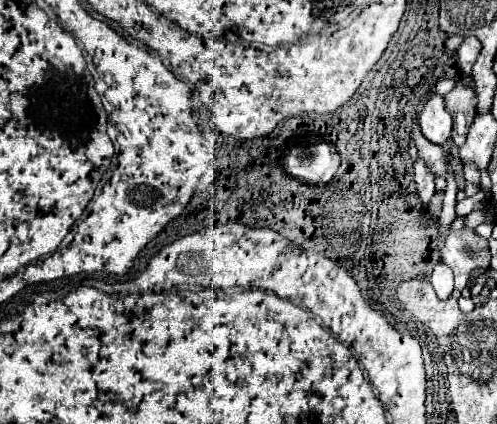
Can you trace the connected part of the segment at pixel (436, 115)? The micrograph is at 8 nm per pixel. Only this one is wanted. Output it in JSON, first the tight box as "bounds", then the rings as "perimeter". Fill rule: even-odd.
{"bounds":[419,94,453,144],"perimeter":[[[435,94],[435,96],[427,102],[427,106],[423,106],[423,110],[419,112],[419,126],[421,126],[421,130],[423,130],[423,136],[425,136],[429,142],[443,144],[443,142],[449,140],[453,120],[451,120],[449,112],[445,110],[443,96]]]}

